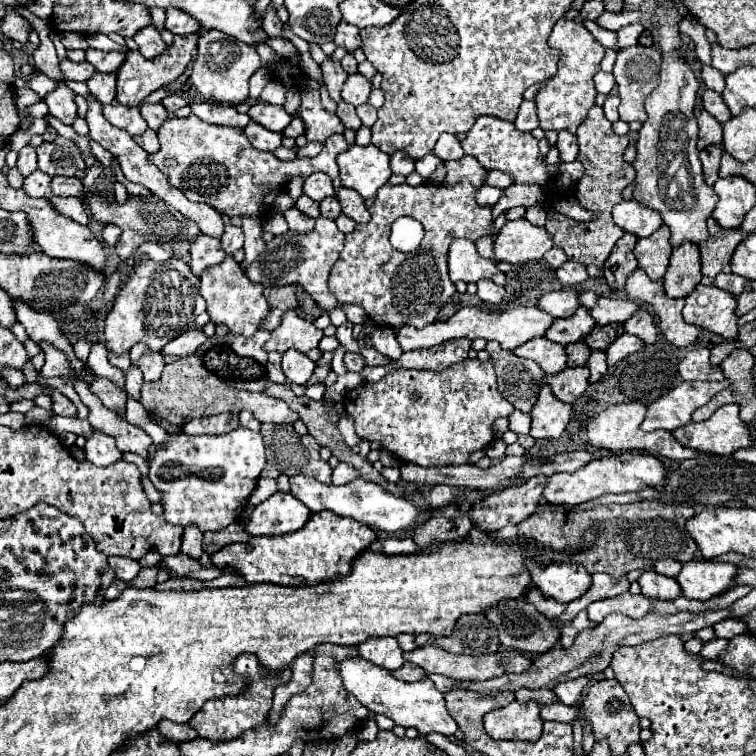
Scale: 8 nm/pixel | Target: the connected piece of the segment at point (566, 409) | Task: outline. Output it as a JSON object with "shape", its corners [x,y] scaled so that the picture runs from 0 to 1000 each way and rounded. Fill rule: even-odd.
{"shape":[[[720,507],[701,549],[704,549],[701,575],[706,581],[735,581],[751,565],[757,538],[743,533],[741,528],[735,528],[728,509]]]}

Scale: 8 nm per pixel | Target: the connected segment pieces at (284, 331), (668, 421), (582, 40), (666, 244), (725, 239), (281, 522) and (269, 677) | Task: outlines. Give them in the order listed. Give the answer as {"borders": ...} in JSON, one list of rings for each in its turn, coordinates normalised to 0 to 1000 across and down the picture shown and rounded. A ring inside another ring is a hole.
{"borders":[[[[381,411],[373,419],[373,427],[360,438],[360,446],[352,451],[352,464],[368,464],[376,467],[381,462],[394,462],[399,467],[418,462],[429,440],[407,422],[392,417],[389,411]]],[[[905,504],[892,512],[870,530],[857,536],[854,554],[849,557],[852,570],[884,567],[892,570],[913,560],[913,549],[934,536],[950,517],[966,512],[966,504]]],[[[741,25],[733,33],[733,41],[728,46],[728,60],[741,65],[743,75],[738,83],[738,97],[733,102],[728,102],[725,107],[720,107],[720,112],[714,115],[714,120],[709,123],[706,134],[712,142],[712,155],[714,155],[714,168],[717,171],[749,171],[754,176],[762,176],[765,165],[770,163],[770,157],[775,157],[778,144],[786,139],[786,128],[788,128],[788,118],[786,118],[786,97],[794,94],[794,81],[799,73],[799,62],[783,49],[783,44],[762,30],[762,28],[749,28]]],[[[873,298],[873,303],[865,306],[860,313],[844,316],[844,321],[839,327],[844,351],[865,372],[878,366],[878,361],[884,356],[886,335],[889,335],[889,324],[886,324],[886,306],[881,298]]],[[[944,287],[937,290],[937,306],[939,313],[926,327],[929,337],[929,364],[947,366],[952,358],[966,358],[966,343],[974,329],[974,324],[984,316],[981,303],[958,303],[950,300]]],[[[362,652],[339,673],[325,694],[325,702],[336,710],[341,708],[378,708],[399,700],[410,689],[410,676],[402,665],[394,665],[384,652]]],[[[320,864],[307,874],[310,890],[320,893],[328,898],[325,911],[315,919],[296,919],[291,925],[280,925],[272,927],[270,935],[249,954],[249,959],[262,970],[262,975],[275,978],[280,983],[294,983],[294,980],[310,980],[315,978],[323,967],[328,964],[341,964],[352,956],[354,940],[360,938],[360,922],[362,922],[362,911],[368,906],[378,906],[386,898],[386,885],[378,882],[368,890],[357,890],[354,885],[347,882],[347,877],[341,874],[339,866],[331,864]]]]}

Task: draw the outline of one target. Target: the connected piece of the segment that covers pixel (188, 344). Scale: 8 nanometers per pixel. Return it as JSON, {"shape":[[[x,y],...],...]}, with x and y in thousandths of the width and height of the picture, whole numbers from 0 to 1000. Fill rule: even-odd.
{"shape":[[[251,435],[241,443],[235,443],[230,451],[225,451],[222,456],[214,459],[214,470],[217,472],[246,472],[251,467],[257,467],[267,454],[272,451],[272,443],[262,435]]]}

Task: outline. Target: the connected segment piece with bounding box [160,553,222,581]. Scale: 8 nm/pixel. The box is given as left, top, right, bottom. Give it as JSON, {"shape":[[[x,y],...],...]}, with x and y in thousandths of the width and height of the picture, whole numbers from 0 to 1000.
{"shape":[[[235,731],[235,734],[225,734],[225,737],[217,737],[212,742],[212,747],[222,750],[230,761],[235,763],[257,763],[257,766],[265,766],[265,769],[280,769],[286,766],[294,755],[283,747],[278,750],[267,750],[265,739],[257,739],[251,734],[243,734],[243,731]]]}

